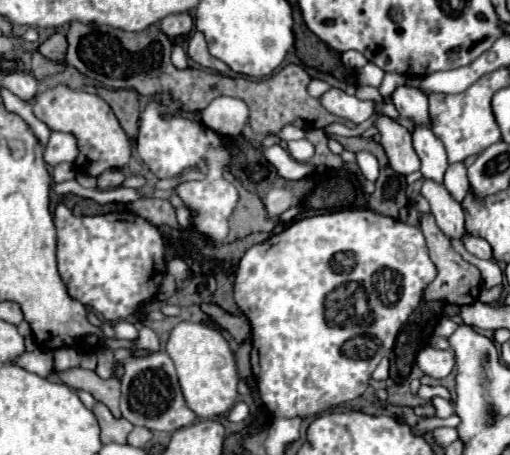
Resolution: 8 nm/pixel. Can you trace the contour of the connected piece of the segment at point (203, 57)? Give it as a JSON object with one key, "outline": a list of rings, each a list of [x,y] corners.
{"outline":[[[194,32],[194,36],[190,38],[188,56],[190,56],[196,64],[200,64],[200,66],[204,66],[204,68],[212,68],[212,70],[216,70],[216,72],[220,72],[220,74],[230,74],[230,68],[228,68],[224,62],[220,62],[218,58],[210,56],[210,52],[206,50],[204,38],[202,38],[202,34],[198,34],[198,32]]]}

